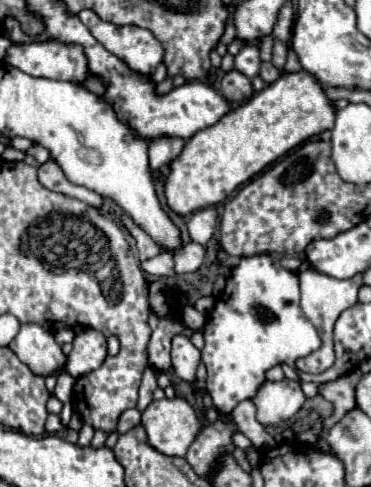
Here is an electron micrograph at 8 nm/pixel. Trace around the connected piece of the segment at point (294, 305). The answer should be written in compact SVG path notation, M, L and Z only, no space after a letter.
M257 254L241 258L237 266L231 268L227 276L227 288L221 302L215 304L213 312L207 316L205 324L205 348L203 362L207 366L207 392L217 410L231 412L239 402L251 400L265 382L265 372L273 366L287 364L295 368L295 360L309 356L321 346L321 338L315 326L305 318L299 308L299 280L295 272L285 270L279 258L269 254Z

